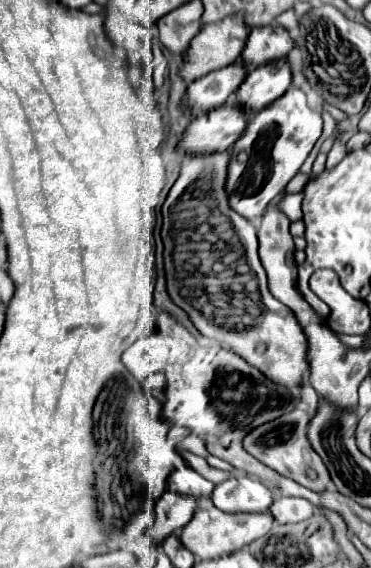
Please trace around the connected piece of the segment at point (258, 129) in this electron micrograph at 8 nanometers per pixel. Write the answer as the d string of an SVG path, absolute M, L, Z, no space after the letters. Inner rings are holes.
M289 88L281 98L271 102L271 106L263 108L261 112L257 112L251 118L249 126L245 128L243 136L233 146L233 156L231 156L229 174L227 174L227 194L229 194L231 208L237 214L243 214L247 220L263 216L267 204L275 196L279 196L285 190L287 182L299 172L299 166L303 164L303 160L307 158L309 150L313 148L313 144L315 144L315 140L319 136L321 136L321 112L307 104L307 98L305 98L303 90L299 90L299 88ZM241 152L247 154L247 162L239 160Z

